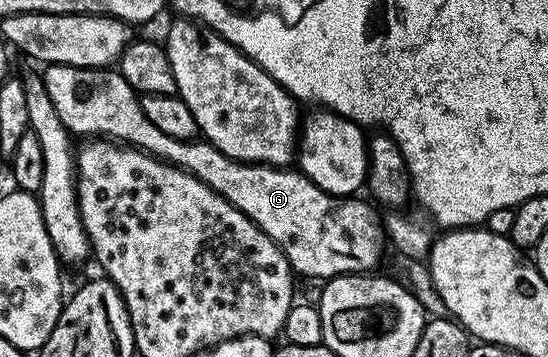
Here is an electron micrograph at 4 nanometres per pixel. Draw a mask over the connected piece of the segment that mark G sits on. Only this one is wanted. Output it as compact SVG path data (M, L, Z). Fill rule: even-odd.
M47 65L44 70L41 76L49 91L49 99L53 99L53 107L57 107L61 123L72 134L80 133L83 139L110 139L116 143L129 145L150 153L151 156L166 161L169 165L192 173L197 179L201 179L201 183L217 191L217 195L233 203L237 211L249 215L249 219L253 219L253 223L257 223L257 227L261 227L261 231L265 231L269 239L276 241L282 247L296 274L304 273L307 277L330 279L340 275L367 275L378 270L375 268L383 257L385 225L381 217L379 221L378 215L365 202L358 201L360 199L358 196L337 197L333 193L327 193L312 183L302 171L296 171L291 167L250 165L244 161L234 161L221 151L217 151L217 147L213 147L206 139L182 141L165 135L165 131L153 127L153 123L145 119L140 94L136 93L135 88L114 68L86 69L72 65Z

